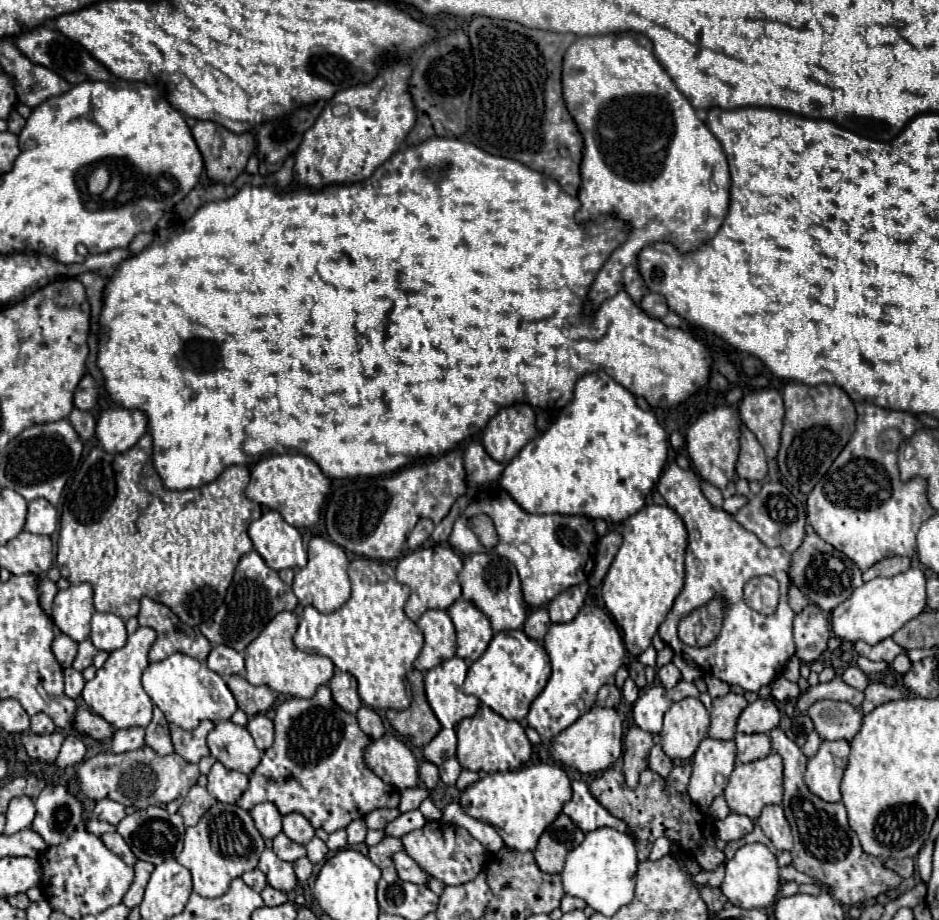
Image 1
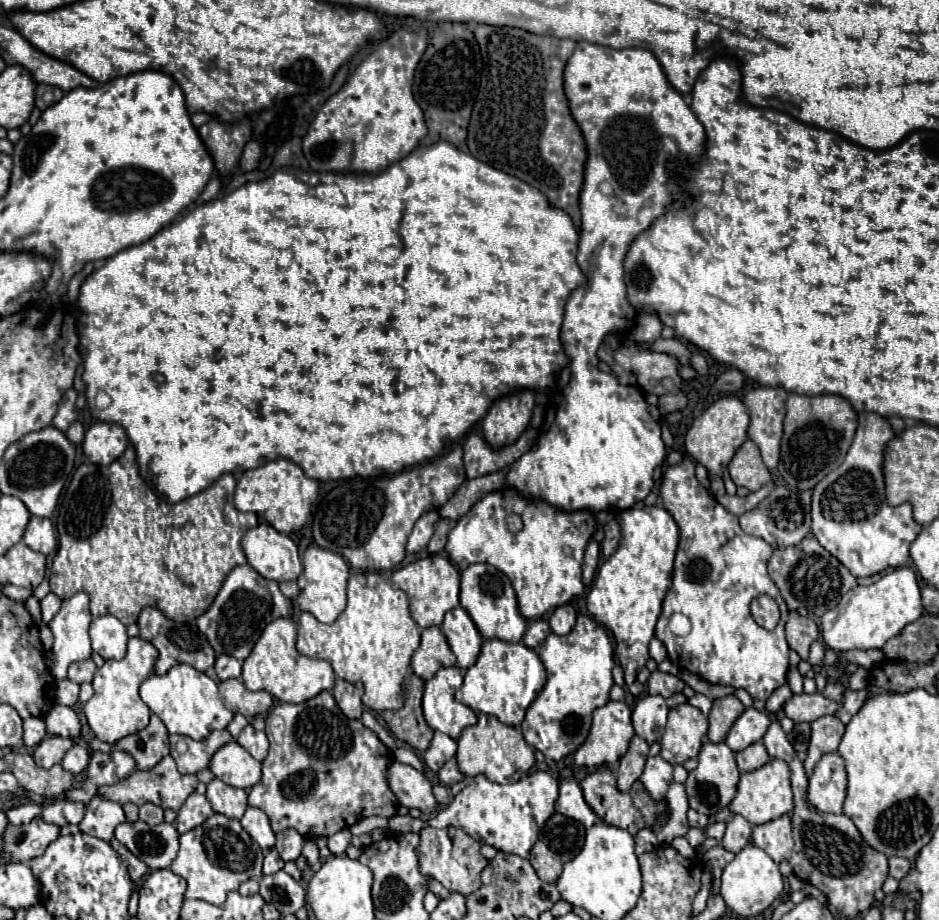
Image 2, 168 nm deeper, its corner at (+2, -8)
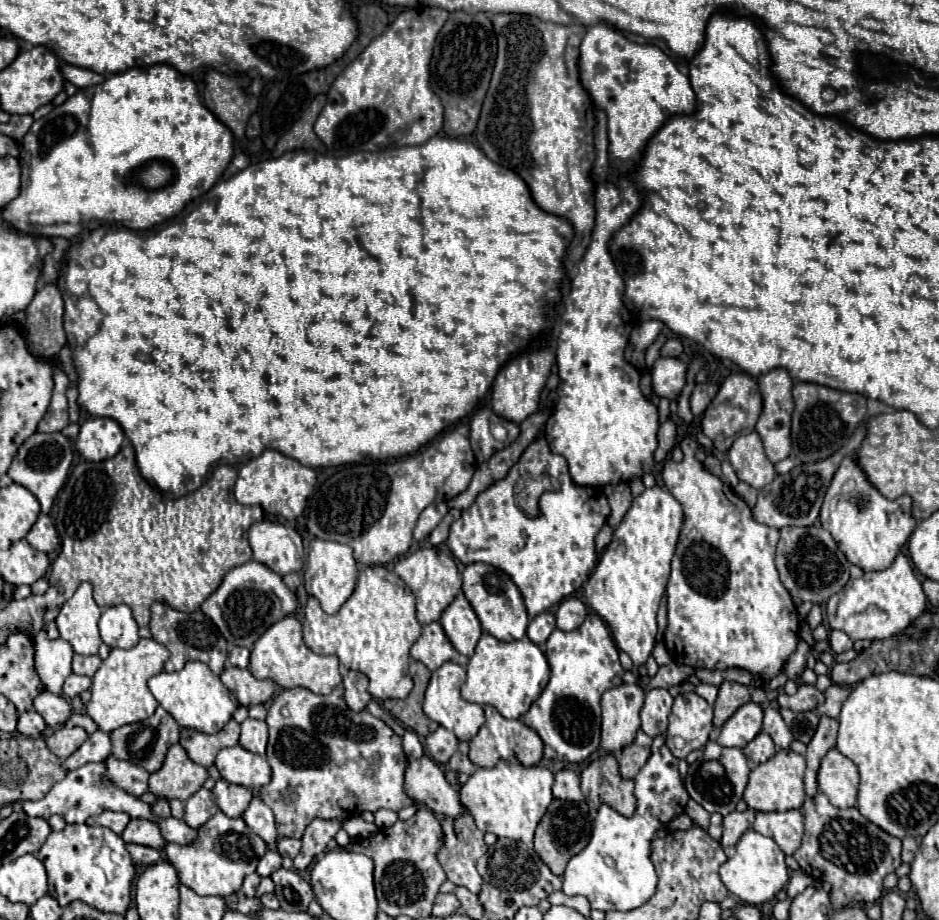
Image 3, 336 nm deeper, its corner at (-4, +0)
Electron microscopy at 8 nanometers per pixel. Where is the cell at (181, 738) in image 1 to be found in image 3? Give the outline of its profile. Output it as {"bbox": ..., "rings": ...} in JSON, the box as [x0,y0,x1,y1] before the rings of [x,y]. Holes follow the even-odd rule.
{"bbox":[181,720,239,766],"rings":[[[229,720],[223,730],[217,734],[203,734],[191,728],[181,730],[181,746],[185,748],[187,756],[201,766],[211,766],[215,762],[215,756],[221,748],[235,746],[239,742],[239,724],[235,720]]]}

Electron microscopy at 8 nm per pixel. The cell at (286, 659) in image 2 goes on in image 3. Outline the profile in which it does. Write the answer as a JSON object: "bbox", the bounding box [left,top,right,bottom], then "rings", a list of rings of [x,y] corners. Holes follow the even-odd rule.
{"bbox":[249,616,341,694],"rings":[[[295,616],[281,618],[253,644],[249,670],[257,680],[269,678],[283,688],[307,688],[315,694],[331,694],[331,690],[341,682],[339,660],[335,656],[321,656],[309,650],[303,644],[301,622]]]}

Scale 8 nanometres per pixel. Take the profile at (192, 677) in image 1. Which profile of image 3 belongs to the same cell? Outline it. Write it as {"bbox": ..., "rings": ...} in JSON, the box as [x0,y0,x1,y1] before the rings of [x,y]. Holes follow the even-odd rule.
{"bbox":[149,662,237,734],"rings":[[[187,662],[179,672],[159,672],[149,680],[149,690],[155,700],[177,720],[183,728],[193,728],[205,734],[219,732],[233,716],[237,704],[231,700],[231,692],[221,684],[203,662]]]}

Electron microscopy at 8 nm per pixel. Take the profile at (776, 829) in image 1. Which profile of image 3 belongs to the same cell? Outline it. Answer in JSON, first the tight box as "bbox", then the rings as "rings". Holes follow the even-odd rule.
{"bbox":[753,810,803,854],"rings":[[[801,810],[787,812],[757,812],[753,830],[769,836],[785,854],[793,854],[803,836],[803,814]]]}

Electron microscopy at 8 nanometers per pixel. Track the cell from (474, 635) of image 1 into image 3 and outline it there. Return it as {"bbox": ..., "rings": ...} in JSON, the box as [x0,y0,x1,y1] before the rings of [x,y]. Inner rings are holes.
{"bbox":[439,594,483,656],"rings":[[[459,594],[455,598],[455,602],[451,602],[451,606],[443,612],[439,622],[441,622],[447,638],[455,646],[455,650],[459,650],[465,656],[471,656],[475,652],[475,646],[477,646],[483,630],[481,630],[475,610],[471,608],[471,604],[467,602],[467,598],[463,594]]]}

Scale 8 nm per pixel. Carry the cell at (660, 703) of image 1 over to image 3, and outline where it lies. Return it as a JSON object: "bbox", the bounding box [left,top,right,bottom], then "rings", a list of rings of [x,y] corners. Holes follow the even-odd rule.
{"bbox":[641,688,673,738],"rings":[[[653,688],[645,694],[645,704],[641,708],[641,730],[655,738],[667,730],[667,718],[671,714],[673,696],[665,688]]]}

